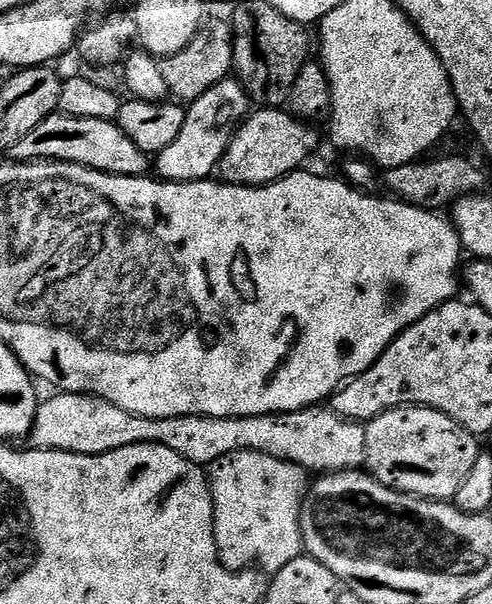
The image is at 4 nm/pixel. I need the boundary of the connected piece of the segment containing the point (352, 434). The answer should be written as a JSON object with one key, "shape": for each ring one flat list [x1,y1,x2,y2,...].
{"shape":[[64,392,54,393,54,398,49,398,40,403,37,407,37,415,33,420,33,426,27,437,27,442,34,450,58,450,59,452,71,452,72,454,82,454,83,456,95,456,96,454,106,454,112,450,119,448,127,448,131,444,159,444,163,448,171,448,171,452,179,452,179,456,183,456,183,460,191,460,196,466,205,468,215,460,219,460,223,456,227,456,231,452,239,452,240,450,250,450,251,452,263,452,267,456,275,456,284,462,290,462,296,466,301,466,307,472,314,470,314,475,338,474,344,470,361,470,365,465,365,457,367,456,367,436,365,435,365,426,360,422,354,422,352,418,344,418,335,413,331,408,324,405,308,406,305,410,296,410,295,412,283,412,282,414,260,414,259,416,243,416,242,418,208,418,207,416,179,416,178,418,148,418,147,416,135,416,131,412,123,412,123,408,119,408,115,404,111,404,102,398,96,398,94,394,67,394]]}

